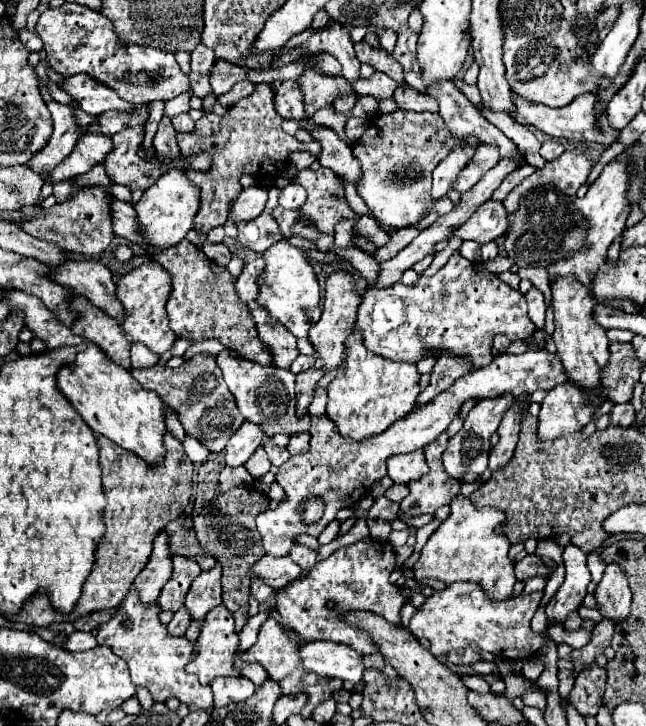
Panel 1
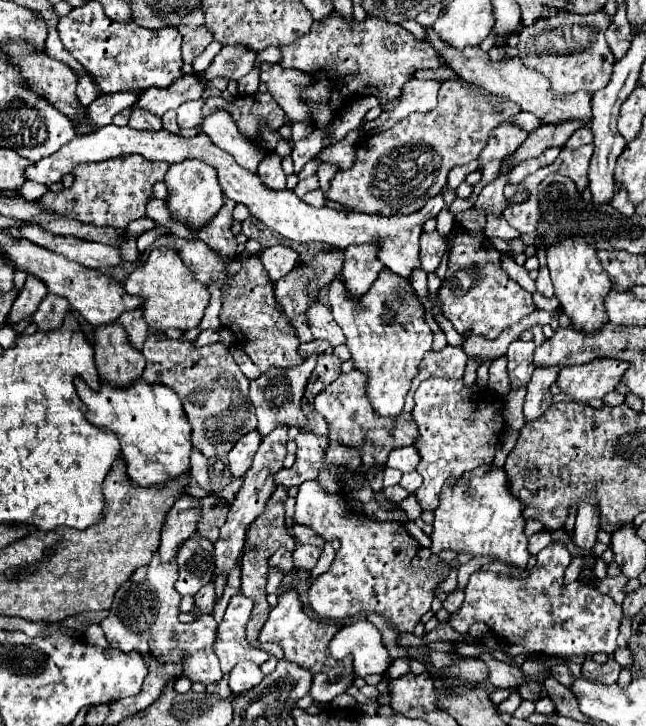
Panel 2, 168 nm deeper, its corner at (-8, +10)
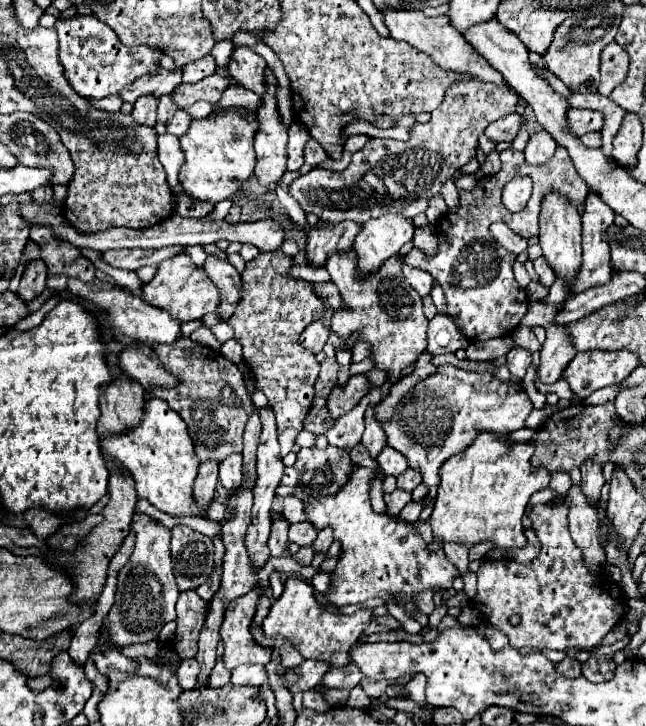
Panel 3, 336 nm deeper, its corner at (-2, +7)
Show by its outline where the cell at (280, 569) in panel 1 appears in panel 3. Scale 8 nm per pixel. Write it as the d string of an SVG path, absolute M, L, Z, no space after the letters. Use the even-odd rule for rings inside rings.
M326 527L318 533L316 541L314 541L314 547L316 547L316 553L322 553L322 551L328 551L328 547L332 545L334 541L334 535L332 535L332 527Z

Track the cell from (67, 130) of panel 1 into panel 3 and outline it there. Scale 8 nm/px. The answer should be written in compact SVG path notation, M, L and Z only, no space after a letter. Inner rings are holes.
M160 67L156 73L152 75L142 75L140 79L136 79L134 83L130 83L128 87L124 87L120 93L122 93L122 99L126 103L136 103L136 99L140 95L156 95L156 97L162 97L170 91L174 91L178 85L182 83L182 67L176 67L176 69L164 69Z

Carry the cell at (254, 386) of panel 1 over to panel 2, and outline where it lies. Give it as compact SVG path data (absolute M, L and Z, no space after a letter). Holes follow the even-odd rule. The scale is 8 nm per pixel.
M312 356L310 360L306 360L298 366L292 366L292 368L276 368L274 366L268 372L260 374L256 380L250 380L250 402L256 408L258 432L262 436L270 434L278 424L287 424L289 427L296 426L316 435L326 436L328 434L326 422L318 412L304 414L300 408L300 400L304 396L304 386L306 386L306 380L310 378L310 374L314 370L314 364L316 364L316 358Z

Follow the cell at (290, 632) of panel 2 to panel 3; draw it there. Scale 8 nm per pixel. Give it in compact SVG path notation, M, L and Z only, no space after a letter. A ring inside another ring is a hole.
M288 577L284 583L282 597L272 605L268 617L264 619L266 635L284 635L288 641L294 641L304 659L322 660L322 654L340 654L360 639L364 627L372 619L372 609L362 609L352 615L328 613L314 597L314 587L298 577Z

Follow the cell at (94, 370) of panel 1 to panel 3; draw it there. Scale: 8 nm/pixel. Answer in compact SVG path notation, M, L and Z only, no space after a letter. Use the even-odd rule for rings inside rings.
M148 399L144 405L144 419L140 423L140 427L124 433L124 435L114 435L112 439L104 439L102 441L102 451L106 453L108 459L120 463L122 467L126 467L134 481L136 481L136 491L138 497L146 499L150 505L154 505L156 509L172 515L172 517L204 517L206 509L198 507L198 503L194 501L194 479L198 475L198 465L200 459L194 453L194 443L188 435L188 429L184 427L184 421L180 419L180 415L176 415L176 411L172 411L168 407L168 403L164 403L162 399Z

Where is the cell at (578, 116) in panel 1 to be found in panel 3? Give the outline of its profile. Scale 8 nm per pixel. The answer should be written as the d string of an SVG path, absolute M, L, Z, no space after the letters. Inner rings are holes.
M382 9L382 19L388 29L388 35L396 41L406 41L418 51L430 55L436 65L456 71L456 73L468 73L476 77L478 81L490 81L496 85L506 85L504 79L500 79L500 73L462 37L462 33L450 25L448 15L438 15L438 17L426 17L422 11L398 11L398 9Z

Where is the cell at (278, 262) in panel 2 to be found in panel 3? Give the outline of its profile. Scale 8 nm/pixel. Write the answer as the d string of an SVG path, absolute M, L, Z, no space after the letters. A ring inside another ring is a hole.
M294 265L294 267L290 269L290 275L292 275L292 277L300 277L300 279L310 281L310 283L330 281L330 275L328 275L326 269L322 269L322 267L302 267L302 265Z

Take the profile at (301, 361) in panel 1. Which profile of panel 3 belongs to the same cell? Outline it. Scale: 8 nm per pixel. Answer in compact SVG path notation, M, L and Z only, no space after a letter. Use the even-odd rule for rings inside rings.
M316 321L304 329L304 333L300 335L300 343L310 351L320 353L324 343L328 341L328 335L330 335L330 329L324 325L324 321Z

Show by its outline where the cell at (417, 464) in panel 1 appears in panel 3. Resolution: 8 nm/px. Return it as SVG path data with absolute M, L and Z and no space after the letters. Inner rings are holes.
M384 447L382 453L376 457L376 461L378 461L378 465L382 467L384 475L394 475L394 477L398 477L398 475L402 475L402 473L408 469L408 463L406 463L404 455L398 453L398 451L392 449L392 447Z

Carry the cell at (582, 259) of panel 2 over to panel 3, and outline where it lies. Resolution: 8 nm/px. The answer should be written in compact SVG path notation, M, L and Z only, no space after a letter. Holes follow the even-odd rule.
M552 191L544 197L542 211L540 211L540 235L538 237L540 237L540 247L544 251L544 257L552 265L556 275L572 283L582 263L582 221L580 221L578 209L570 205L566 195Z

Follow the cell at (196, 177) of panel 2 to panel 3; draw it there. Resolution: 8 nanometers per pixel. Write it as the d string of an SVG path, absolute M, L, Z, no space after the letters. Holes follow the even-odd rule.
M230 107L224 113L212 111L204 119L192 119L190 129L180 137L182 151L186 155L186 163L180 169L180 183L184 191L190 197L208 203L218 203L232 197L254 171L256 129L256 113L244 107Z

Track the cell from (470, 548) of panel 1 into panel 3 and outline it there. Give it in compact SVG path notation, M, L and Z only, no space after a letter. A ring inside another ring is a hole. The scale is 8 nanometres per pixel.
M482 431L462 453L452 455L440 467L440 485L434 501L430 525L436 537L444 541L474 545L480 541L494 541L502 549L524 547L522 515L530 497L548 487L550 473L544 467L534 469L530 457L534 445L514 443L508 435L494 435Z

